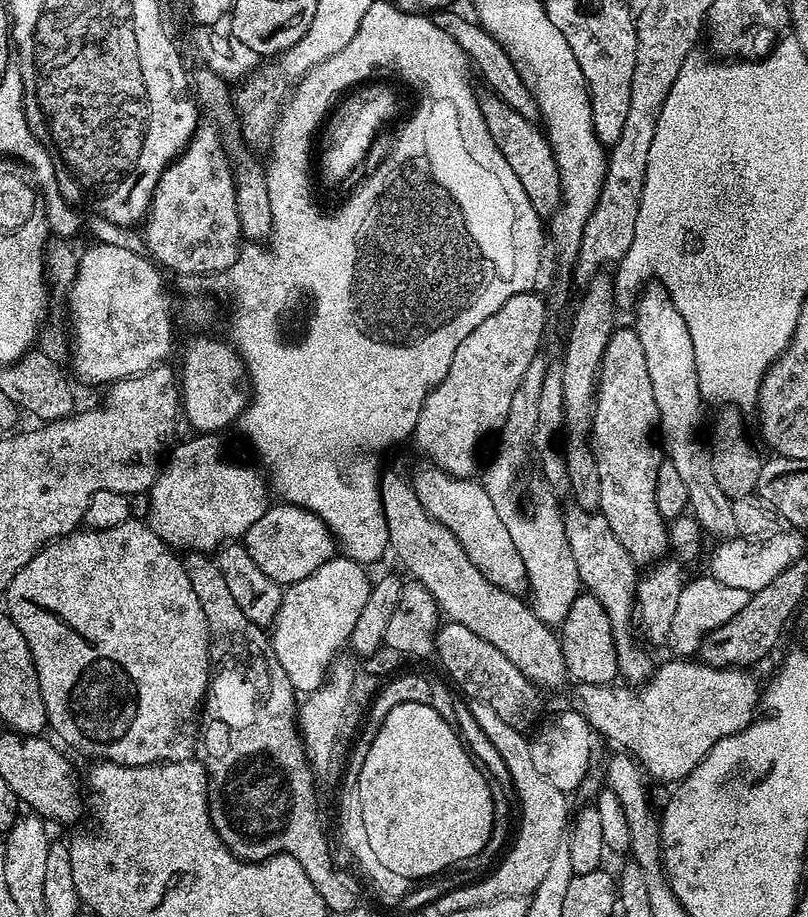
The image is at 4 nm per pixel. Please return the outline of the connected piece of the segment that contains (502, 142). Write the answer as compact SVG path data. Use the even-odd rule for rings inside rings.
M491 90L485 93L485 96L479 97L480 113L486 122L486 130L490 130L490 138L494 138L494 146L502 150L502 158L506 158L518 182L522 182L522 190L526 190L526 198L530 198L537 215L541 218L551 217L558 203L558 177L556 159L548 145L547 137L533 121L522 118L522 114L513 110L501 96Z

